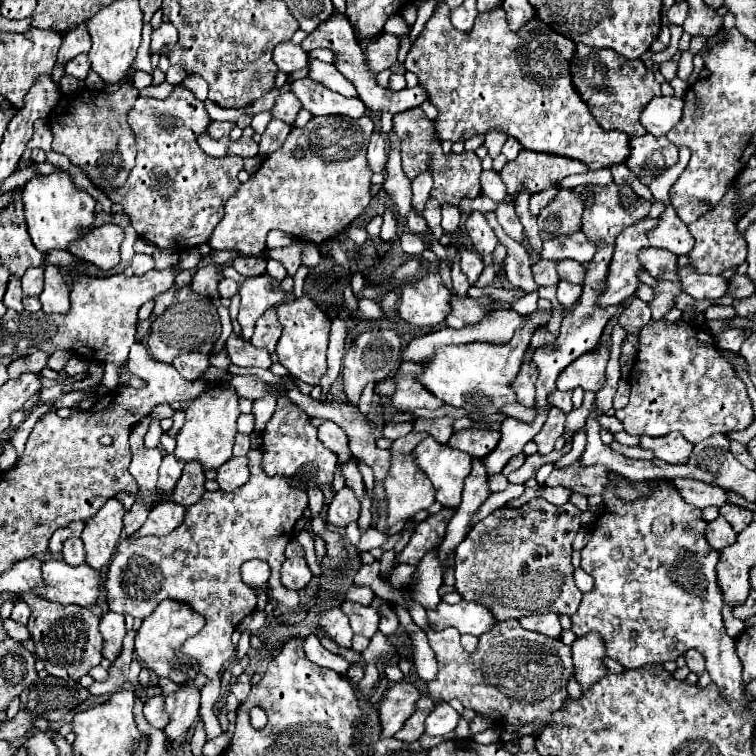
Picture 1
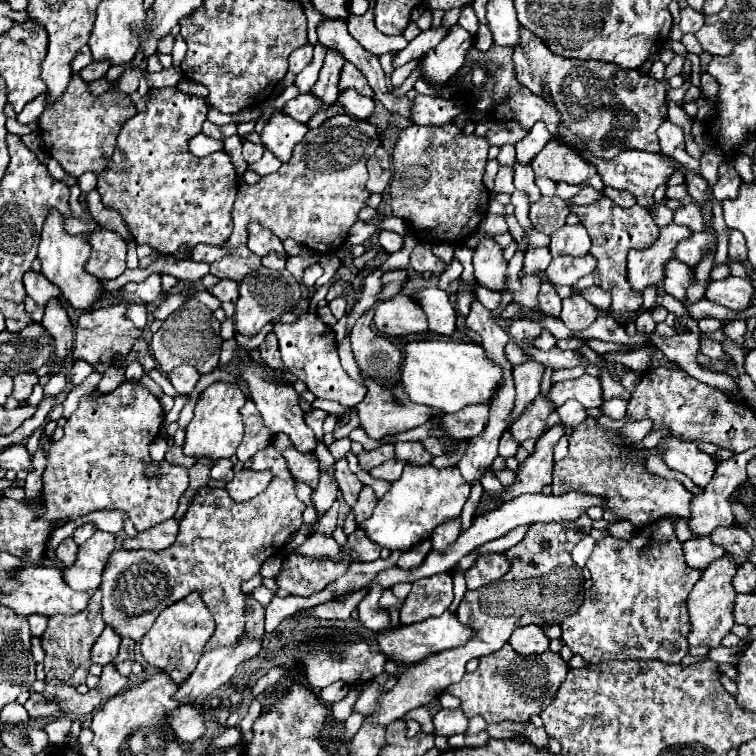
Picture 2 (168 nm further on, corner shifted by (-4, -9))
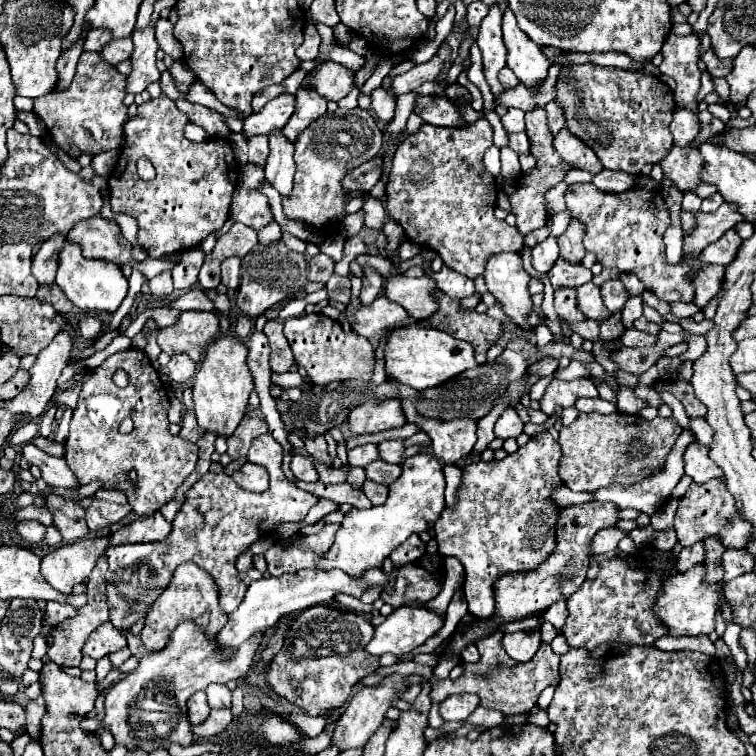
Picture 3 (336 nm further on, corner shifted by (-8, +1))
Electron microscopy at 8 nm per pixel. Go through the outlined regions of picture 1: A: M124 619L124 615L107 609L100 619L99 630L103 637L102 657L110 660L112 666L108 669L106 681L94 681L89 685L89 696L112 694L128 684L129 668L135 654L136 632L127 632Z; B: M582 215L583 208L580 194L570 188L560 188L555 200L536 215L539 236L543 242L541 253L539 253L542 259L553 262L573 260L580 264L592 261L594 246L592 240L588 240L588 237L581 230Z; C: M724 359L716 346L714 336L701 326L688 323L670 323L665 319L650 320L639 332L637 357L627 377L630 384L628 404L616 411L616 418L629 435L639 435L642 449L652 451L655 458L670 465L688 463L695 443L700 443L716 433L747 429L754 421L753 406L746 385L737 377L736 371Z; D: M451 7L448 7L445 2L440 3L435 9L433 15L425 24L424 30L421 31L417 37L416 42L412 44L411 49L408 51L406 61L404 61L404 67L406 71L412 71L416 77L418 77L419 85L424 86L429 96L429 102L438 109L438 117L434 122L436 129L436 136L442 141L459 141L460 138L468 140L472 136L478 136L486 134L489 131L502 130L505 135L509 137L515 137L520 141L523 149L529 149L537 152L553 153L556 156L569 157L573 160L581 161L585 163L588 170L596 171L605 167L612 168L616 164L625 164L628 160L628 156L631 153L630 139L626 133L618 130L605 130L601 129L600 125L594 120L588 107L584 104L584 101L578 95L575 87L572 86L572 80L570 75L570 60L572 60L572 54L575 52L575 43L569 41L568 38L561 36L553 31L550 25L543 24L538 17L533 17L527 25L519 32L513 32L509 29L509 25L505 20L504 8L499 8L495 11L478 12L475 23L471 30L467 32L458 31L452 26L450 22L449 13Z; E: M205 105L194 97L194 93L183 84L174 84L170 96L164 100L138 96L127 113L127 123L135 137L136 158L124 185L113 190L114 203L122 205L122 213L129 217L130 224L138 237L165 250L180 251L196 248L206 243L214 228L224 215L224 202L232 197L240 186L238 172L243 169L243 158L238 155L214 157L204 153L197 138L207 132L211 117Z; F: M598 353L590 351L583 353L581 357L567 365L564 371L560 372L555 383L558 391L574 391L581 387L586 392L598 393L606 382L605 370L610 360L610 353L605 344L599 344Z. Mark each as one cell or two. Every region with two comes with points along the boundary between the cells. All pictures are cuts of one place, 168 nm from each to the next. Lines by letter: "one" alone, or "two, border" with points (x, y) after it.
A: two, border (127, 632), (123, 637), (119, 653), (111, 662)
B: two, border (581, 230), (559, 234), (543, 242)
C: two, border (640, 436), (642, 434), (659, 436), (677, 431), (694, 444)
D: one
E: one
F: one

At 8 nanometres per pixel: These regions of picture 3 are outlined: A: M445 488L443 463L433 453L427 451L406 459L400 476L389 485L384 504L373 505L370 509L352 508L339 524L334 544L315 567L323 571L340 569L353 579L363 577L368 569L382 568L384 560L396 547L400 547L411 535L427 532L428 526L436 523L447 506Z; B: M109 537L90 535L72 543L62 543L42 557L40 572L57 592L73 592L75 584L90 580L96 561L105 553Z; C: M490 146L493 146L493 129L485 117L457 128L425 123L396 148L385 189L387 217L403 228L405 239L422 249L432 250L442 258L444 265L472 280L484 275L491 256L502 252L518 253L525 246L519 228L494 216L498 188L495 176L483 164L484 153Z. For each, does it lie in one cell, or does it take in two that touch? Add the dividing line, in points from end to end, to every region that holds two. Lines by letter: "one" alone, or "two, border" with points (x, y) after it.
A: one
B: one
C: one

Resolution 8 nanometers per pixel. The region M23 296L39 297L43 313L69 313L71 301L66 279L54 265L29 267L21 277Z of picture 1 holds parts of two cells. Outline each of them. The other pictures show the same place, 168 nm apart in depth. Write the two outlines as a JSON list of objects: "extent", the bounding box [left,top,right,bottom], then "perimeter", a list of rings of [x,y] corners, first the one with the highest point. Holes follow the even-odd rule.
[{"extent":[40,265,71,314],"perimeter":[[[54,265],[45,266],[44,290],[40,293],[43,313],[65,314],[69,313],[71,301],[69,289],[61,270]]]},{"extent":[21,266,45,297],"perimeter":[[[45,266],[29,267],[21,277],[23,296],[39,297],[44,290]]]}]

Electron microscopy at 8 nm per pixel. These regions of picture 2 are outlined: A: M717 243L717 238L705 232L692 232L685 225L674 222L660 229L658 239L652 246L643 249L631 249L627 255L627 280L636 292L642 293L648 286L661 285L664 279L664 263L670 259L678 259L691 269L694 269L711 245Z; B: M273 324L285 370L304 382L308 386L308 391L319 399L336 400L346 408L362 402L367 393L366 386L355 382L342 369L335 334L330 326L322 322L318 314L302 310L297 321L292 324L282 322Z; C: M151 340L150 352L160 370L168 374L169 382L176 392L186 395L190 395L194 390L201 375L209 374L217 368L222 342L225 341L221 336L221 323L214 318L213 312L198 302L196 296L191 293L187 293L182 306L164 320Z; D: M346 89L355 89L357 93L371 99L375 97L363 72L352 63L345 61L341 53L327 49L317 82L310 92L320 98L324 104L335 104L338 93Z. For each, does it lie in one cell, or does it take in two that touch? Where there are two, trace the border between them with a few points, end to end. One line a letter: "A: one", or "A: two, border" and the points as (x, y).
A: two, border (693, 232), (674, 247), (674, 258)
B: one
C: two, border (167, 373), (177, 365), (187, 363), (193, 365), (200, 375)
D: two, border (345, 61), (341, 67), (337, 85), (340, 91)

